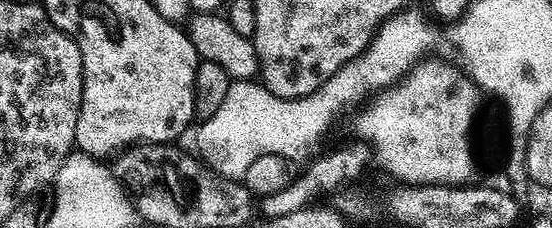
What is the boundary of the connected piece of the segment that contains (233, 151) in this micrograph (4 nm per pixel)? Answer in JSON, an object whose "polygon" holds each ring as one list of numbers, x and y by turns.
{"polygon":[[350,61,311,95,296,99,272,95,264,85,252,79,233,80,220,110,200,123,196,135,199,156,210,168,230,180,243,178,248,167,264,155,280,155,291,161,307,160,338,113,366,99,363,93,358,93,358,81,346,77,346,69,350,69]]}

